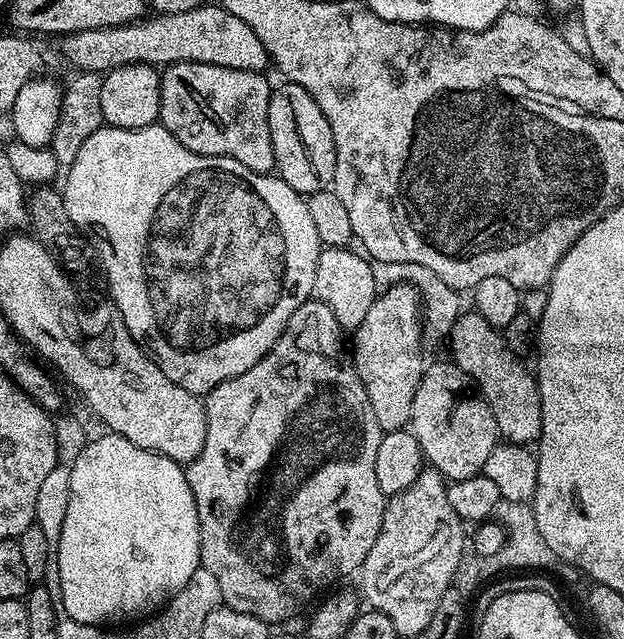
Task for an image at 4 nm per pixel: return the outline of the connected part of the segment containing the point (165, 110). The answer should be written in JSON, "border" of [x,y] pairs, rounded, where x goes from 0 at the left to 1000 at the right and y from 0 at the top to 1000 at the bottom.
{"border":[[[272,100],[258,113],[258,178],[255,192],[300,235],[327,244],[369,244],[404,269],[436,271],[441,241],[434,228],[434,197],[428,197],[434,131],[417,113],[370,110],[337,100]]]}

